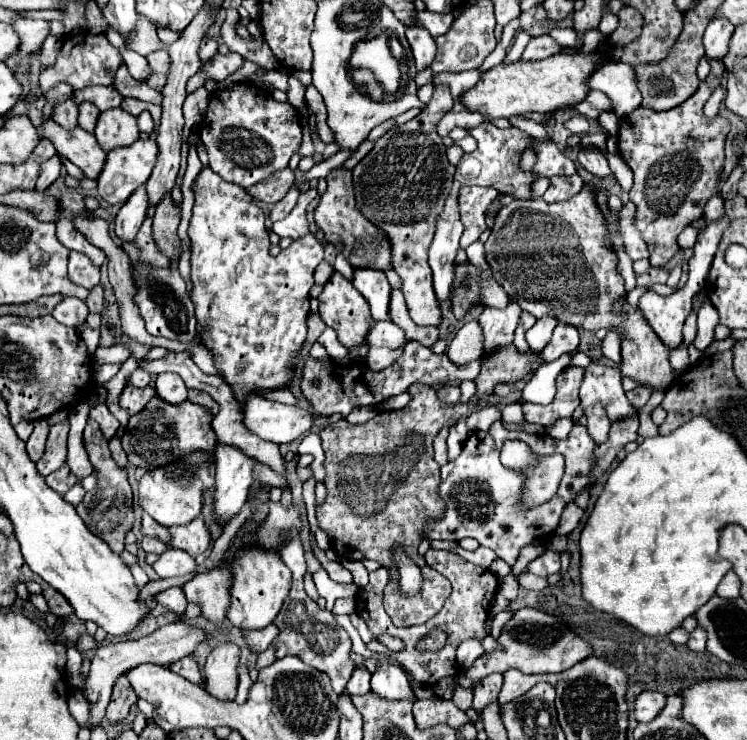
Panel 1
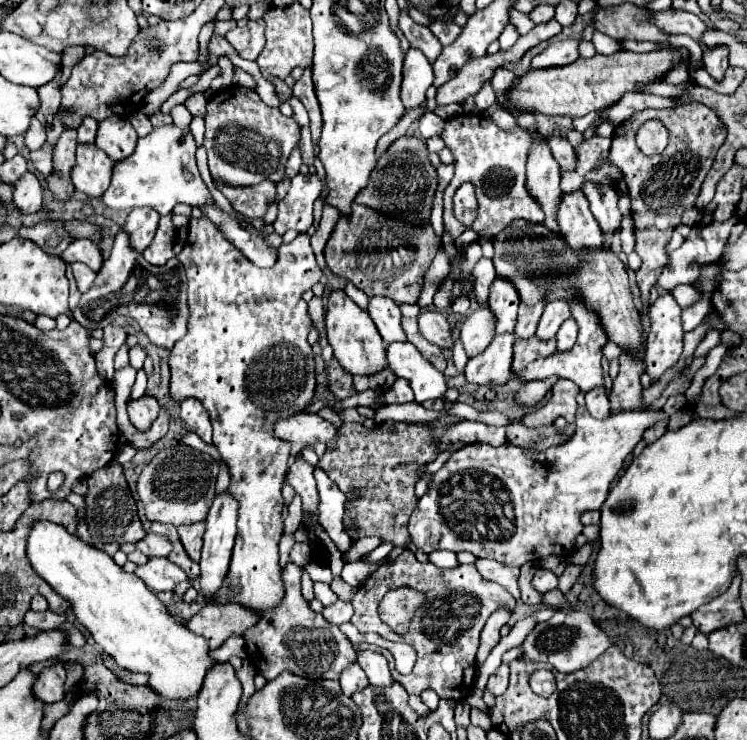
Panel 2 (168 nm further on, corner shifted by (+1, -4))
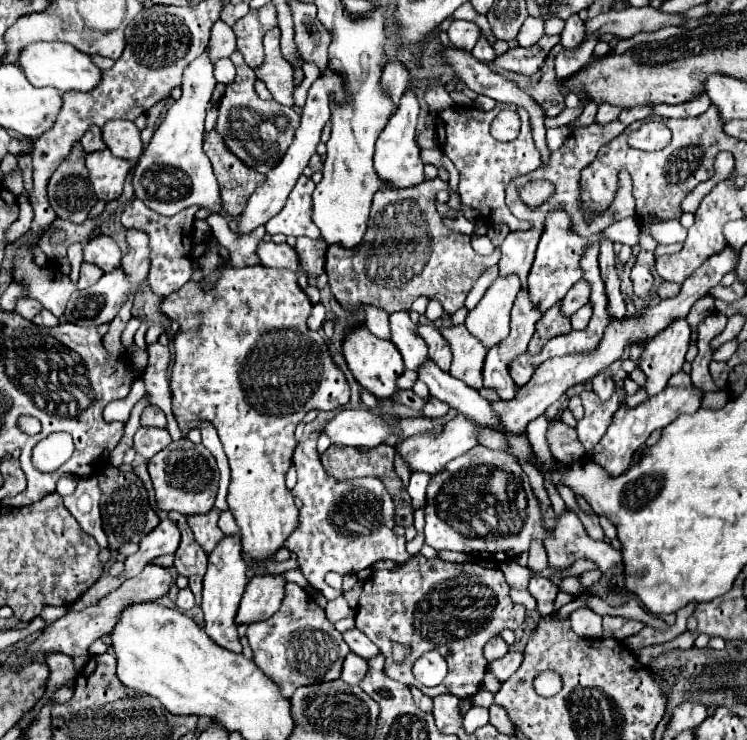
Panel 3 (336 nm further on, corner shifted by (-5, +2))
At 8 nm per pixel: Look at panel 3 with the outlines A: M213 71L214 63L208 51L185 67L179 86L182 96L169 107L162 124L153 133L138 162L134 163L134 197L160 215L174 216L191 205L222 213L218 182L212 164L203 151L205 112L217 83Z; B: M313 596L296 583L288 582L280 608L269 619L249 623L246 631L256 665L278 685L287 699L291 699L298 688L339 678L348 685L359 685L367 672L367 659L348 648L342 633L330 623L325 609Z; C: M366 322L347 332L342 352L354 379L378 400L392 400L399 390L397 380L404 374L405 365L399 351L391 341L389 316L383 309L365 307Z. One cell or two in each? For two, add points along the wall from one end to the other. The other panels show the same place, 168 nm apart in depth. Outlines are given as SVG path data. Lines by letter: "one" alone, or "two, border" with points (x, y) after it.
A: one
B: two, border (351, 650), (343, 658), (341, 677)
C: two, border (364, 326), (378, 338), (390, 340)

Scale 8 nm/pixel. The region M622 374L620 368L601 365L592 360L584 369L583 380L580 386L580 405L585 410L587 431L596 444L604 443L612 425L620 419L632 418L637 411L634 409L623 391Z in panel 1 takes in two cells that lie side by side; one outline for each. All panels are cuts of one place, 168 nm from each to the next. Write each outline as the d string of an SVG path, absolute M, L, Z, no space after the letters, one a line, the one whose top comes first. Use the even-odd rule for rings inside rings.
M592 360L584 369L580 386L580 405L583 410L600 405L609 416L610 422L632 418L634 409L623 391L620 368L601 365Z
M600 405L589 406L584 412L587 418L587 431L596 444L604 443L612 425L605 409Z

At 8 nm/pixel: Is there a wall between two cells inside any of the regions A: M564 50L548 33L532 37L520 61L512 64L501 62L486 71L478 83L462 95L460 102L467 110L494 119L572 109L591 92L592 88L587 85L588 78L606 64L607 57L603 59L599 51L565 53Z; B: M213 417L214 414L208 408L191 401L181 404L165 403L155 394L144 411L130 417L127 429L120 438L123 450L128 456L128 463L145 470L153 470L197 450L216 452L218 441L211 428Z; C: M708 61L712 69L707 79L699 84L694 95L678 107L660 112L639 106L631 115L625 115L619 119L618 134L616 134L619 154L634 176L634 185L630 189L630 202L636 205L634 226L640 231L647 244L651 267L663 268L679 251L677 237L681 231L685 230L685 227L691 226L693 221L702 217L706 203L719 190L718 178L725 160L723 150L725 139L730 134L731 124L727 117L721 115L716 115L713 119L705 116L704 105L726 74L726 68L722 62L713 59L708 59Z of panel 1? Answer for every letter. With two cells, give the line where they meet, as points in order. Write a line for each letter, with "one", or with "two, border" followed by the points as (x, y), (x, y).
A: two, border (563, 52), (538, 60), (521, 60)
B: one
C: one

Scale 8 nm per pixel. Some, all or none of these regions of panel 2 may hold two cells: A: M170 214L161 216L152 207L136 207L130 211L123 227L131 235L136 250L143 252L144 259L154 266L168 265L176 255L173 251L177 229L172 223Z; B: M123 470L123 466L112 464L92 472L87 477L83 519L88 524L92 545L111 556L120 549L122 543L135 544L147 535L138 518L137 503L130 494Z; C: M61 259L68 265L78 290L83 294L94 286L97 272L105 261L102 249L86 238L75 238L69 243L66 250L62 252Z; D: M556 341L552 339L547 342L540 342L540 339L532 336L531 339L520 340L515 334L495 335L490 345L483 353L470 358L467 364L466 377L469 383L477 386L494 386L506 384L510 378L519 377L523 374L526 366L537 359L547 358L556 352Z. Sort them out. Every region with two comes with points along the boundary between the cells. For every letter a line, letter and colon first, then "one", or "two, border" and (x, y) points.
A: two, border (161, 216), (155, 233), (143, 249), (143, 252)
B: one
C: two, border (68, 265), (74, 261), (84, 262), (96, 272)
D: two, border (516, 337), (512, 344), (510, 364), (512, 376)

